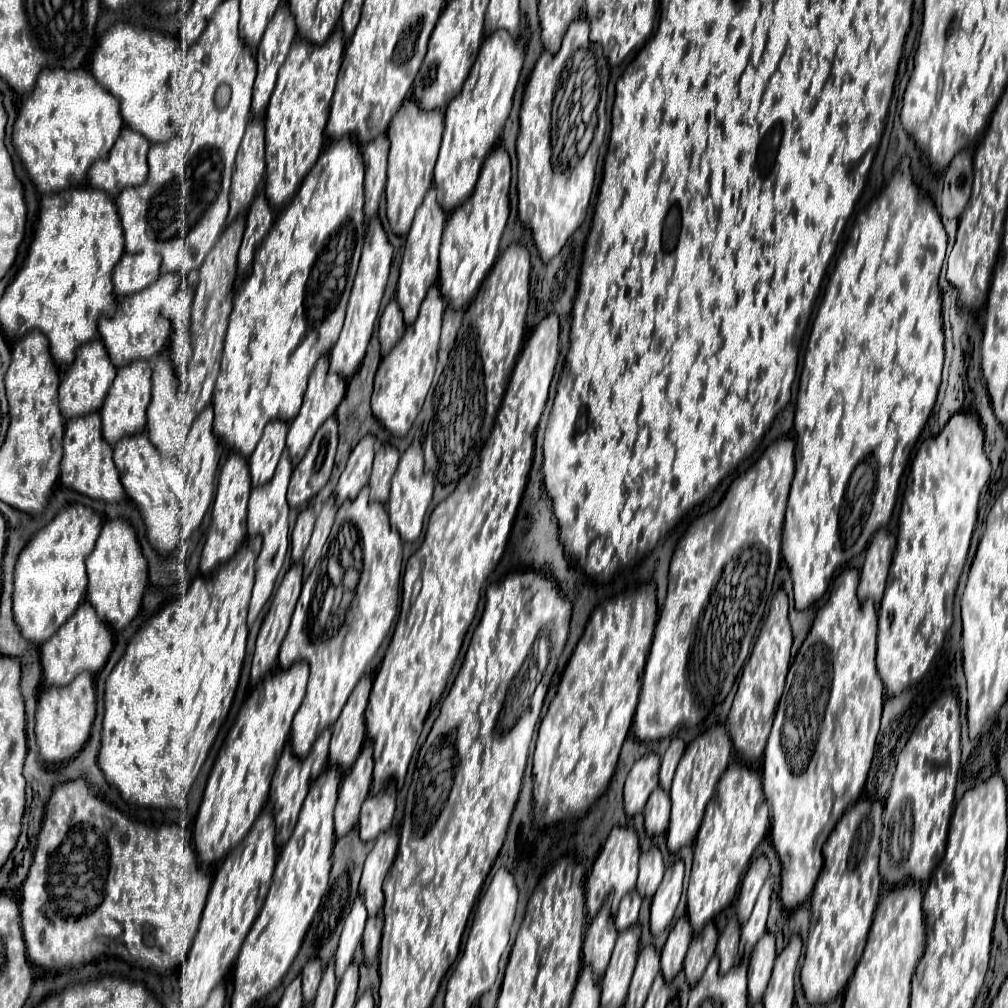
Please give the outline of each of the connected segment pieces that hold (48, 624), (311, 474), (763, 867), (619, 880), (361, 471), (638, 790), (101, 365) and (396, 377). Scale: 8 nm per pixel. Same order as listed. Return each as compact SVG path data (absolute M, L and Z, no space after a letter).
M68 504L50 524L38 530L22 548L14 566L14 620L30 642L46 642L74 612L86 596L86 556L102 528L102 516L84 504Z
M328 418L314 434L308 452L292 472L286 496L290 508L306 504L328 482L334 466L336 444L338 444L338 424L336 418Z
M760 856L750 864L750 868L742 880L740 894L738 894L738 920L740 920L740 924L744 924L748 920L748 914L752 912L752 906L756 902L756 896L764 884L764 878L768 876L768 872L770 872L770 864L768 864L766 856Z
M614 826L608 840L604 842L592 872L588 876L586 882L586 910L588 910L588 920L592 920L596 916L596 912L600 910L604 898L612 892L612 914L616 912L616 906L620 902L620 898L624 894L628 894L628 890L634 888L636 884L636 876L638 876L638 856L640 856L640 848L638 848L638 834L634 828L626 826Z
M366 434L358 442L358 446L352 450L348 464L346 464L342 476L336 484L336 490L334 490L338 506L346 500L356 498L360 488L368 484L370 470L372 470L372 458L374 458L374 444L376 444L376 438L372 434Z
M654 752L644 754L640 760L634 762L624 784L624 806L628 816L634 816L644 810L648 796L658 786L658 768L660 758Z
M92 340L82 344L76 350L76 358L72 364L66 366L62 378L60 378L60 408L64 418L72 418L72 416L82 416L88 412L96 412L100 410L102 402L104 402L104 394L108 392L108 386L112 384L112 378L116 376L116 366L112 364L104 342Z
M434 284L420 306L418 318L410 324L400 338L400 342L392 348L392 352L382 358L376 378L374 378L374 392L372 392L372 414L384 424L384 428L392 436L406 436L412 428L414 418L418 416L428 388L432 384L434 368L436 368L436 352L438 352L438 338L440 338L440 322L444 314L444 298L440 294L438 284Z

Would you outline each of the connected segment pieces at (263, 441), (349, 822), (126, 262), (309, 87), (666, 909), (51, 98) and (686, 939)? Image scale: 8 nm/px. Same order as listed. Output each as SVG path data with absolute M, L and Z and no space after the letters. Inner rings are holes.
M272 420L266 424L256 450L248 458L250 478L252 478L254 488L264 486L272 478L278 458L284 450L286 432L288 432L288 422L284 422L284 420Z
M366 740L358 760L348 770L348 774L344 776L344 780L340 784L338 802L336 802L336 810L334 810L334 832L338 838L356 826L360 806L370 792L372 766L374 766L372 750L374 750L372 742Z
M156 252L148 254L122 254L120 262L114 268L112 284L114 294L118 298L136 294L144 290L144 286L150 286L160 274L160 256Z
M336 28L330 38L306 50L306 40L292 44L270 96L266 108L266 198L274 208L288 204L288 198L296 194L300 182L320 156L324 142L324 126L328 120L330 98L334 94L336 76L342 64L344 36Z
M678 860L670 868L666 868L664 880L652 898L650 926L654 936L658 936L672 922L674 910L682 894L682 880L684 880L684 862Z
M46 68L20 106L12 144L38 192L50 194L68 186L84 186L90 164L108 154L122 126L120 102L88 70L76 68L66 72L62 68Z
M682 916L676 920L676 924L670 930L670 936L662 948L660 970L668 982L682 970L682 962L684 962L690 940L692 940L692 926L690 926L688 918Z

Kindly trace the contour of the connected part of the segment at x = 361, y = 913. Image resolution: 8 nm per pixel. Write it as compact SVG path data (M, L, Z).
M358 894L352 908L350 908L350 914L346 916L346 922L344 922L344 928L342 928L342 934L340 934L340 944L338 944L338 950L336 950L336 956L334 956L336 978L340 978L344 974L344 970L348 968L348 964L352 962L354 950L362 940L366 918L368 918L368 912L366 912L364 900Z

